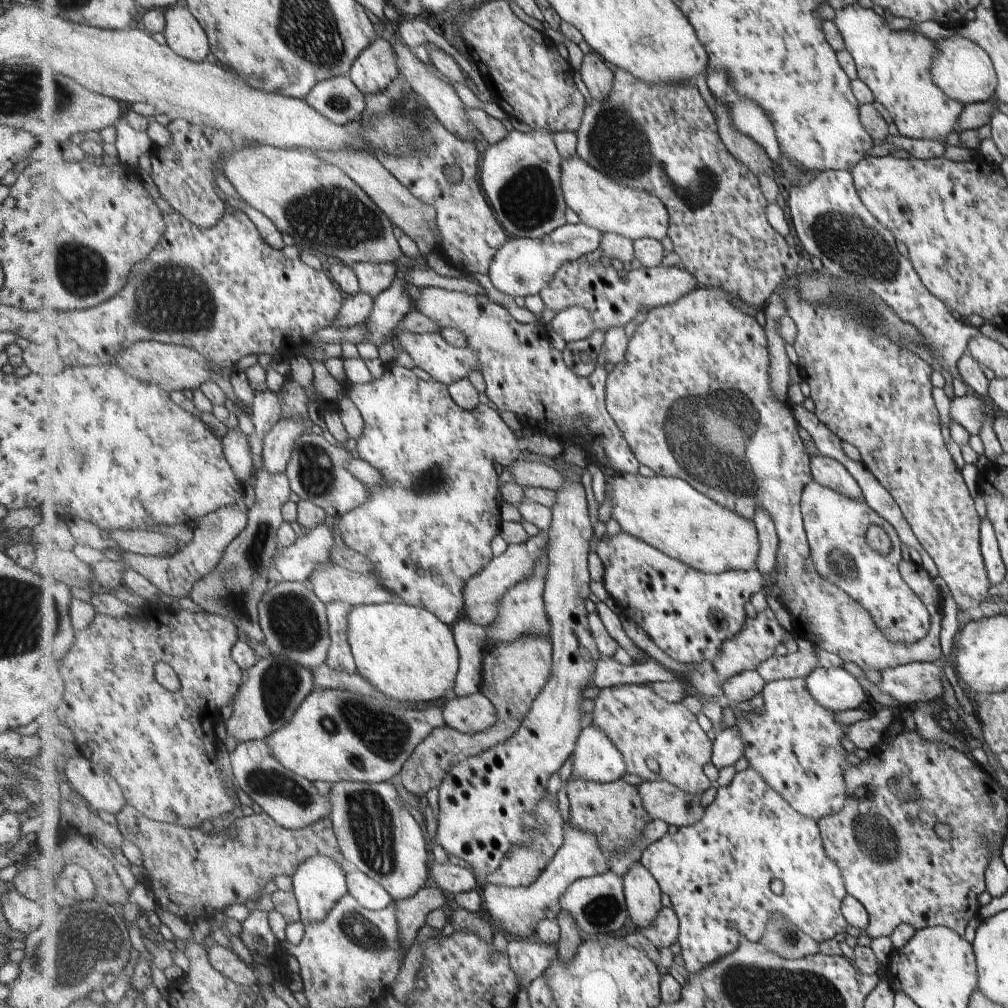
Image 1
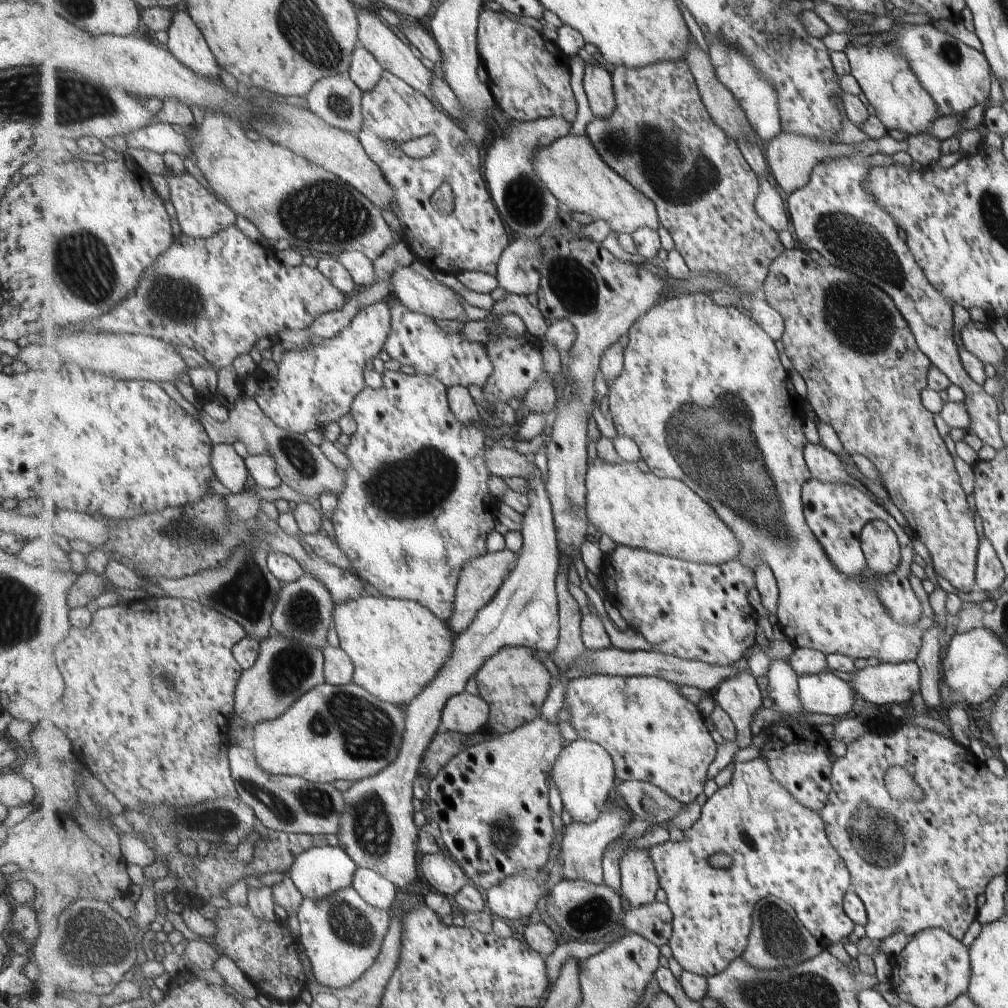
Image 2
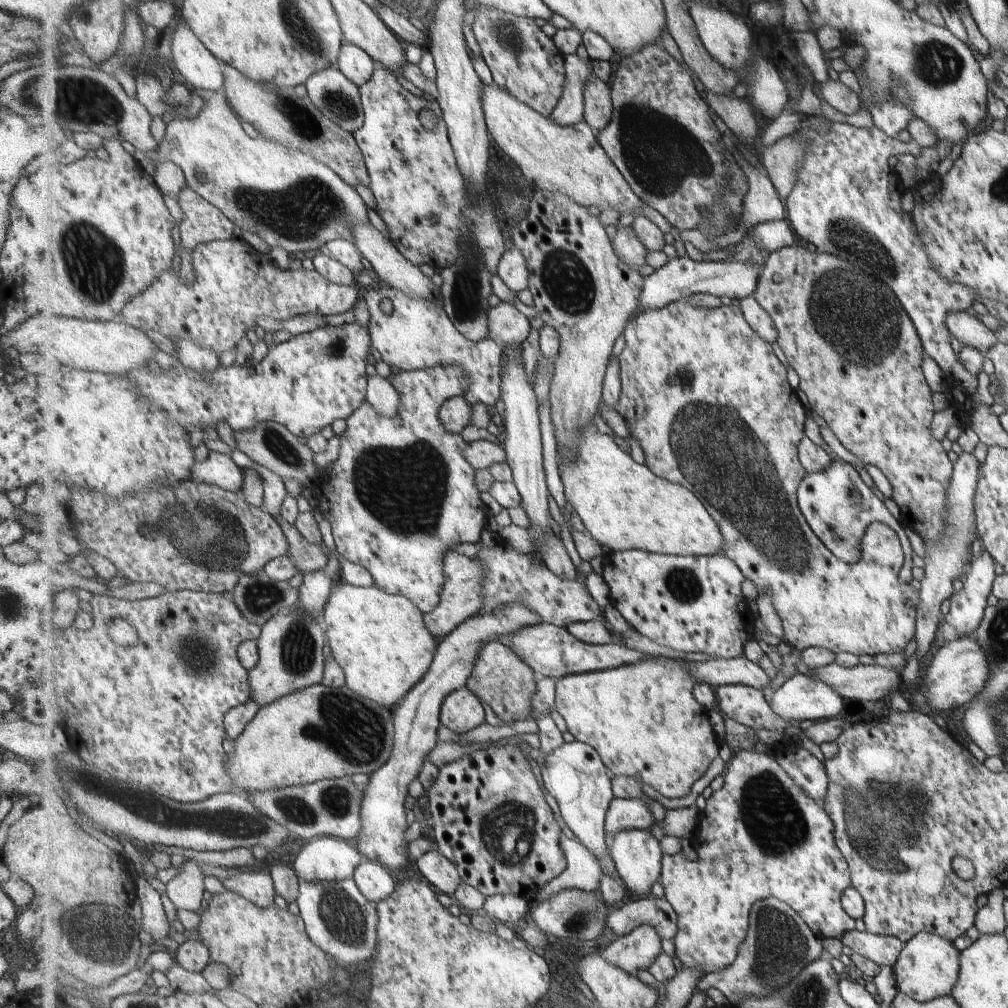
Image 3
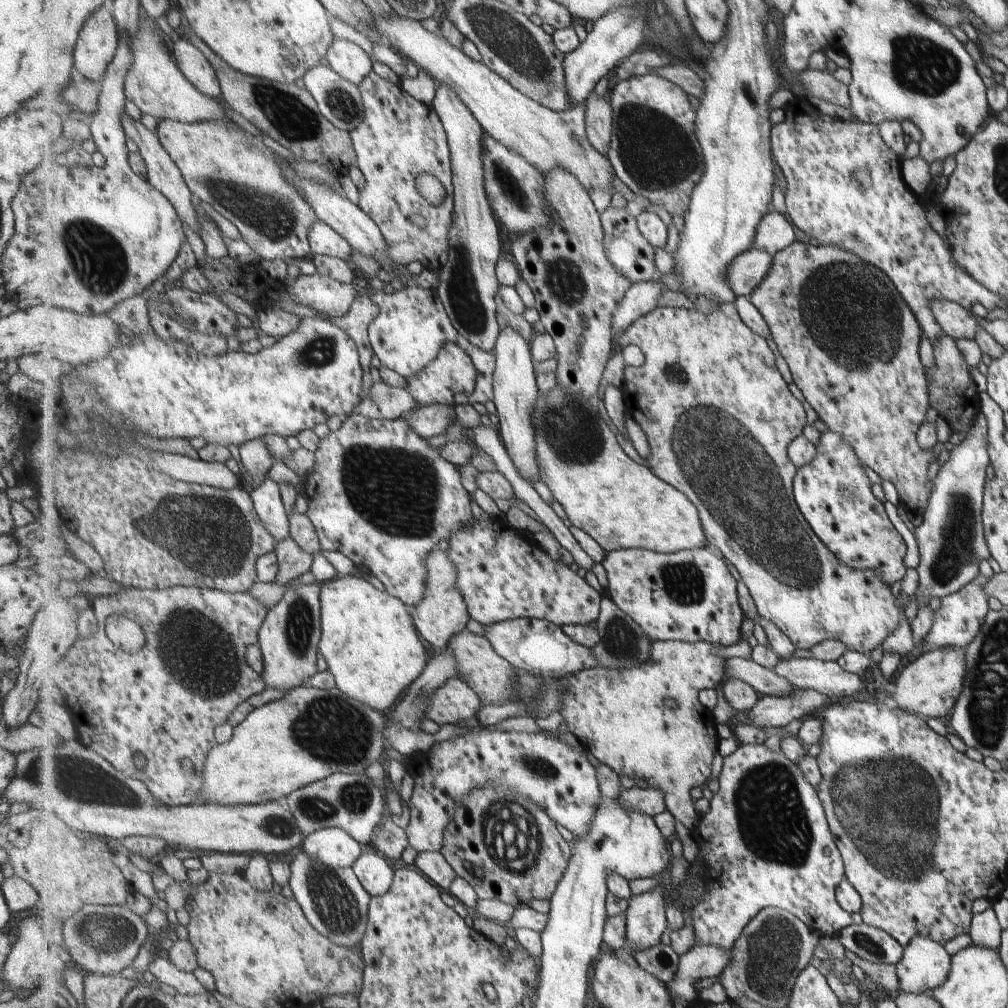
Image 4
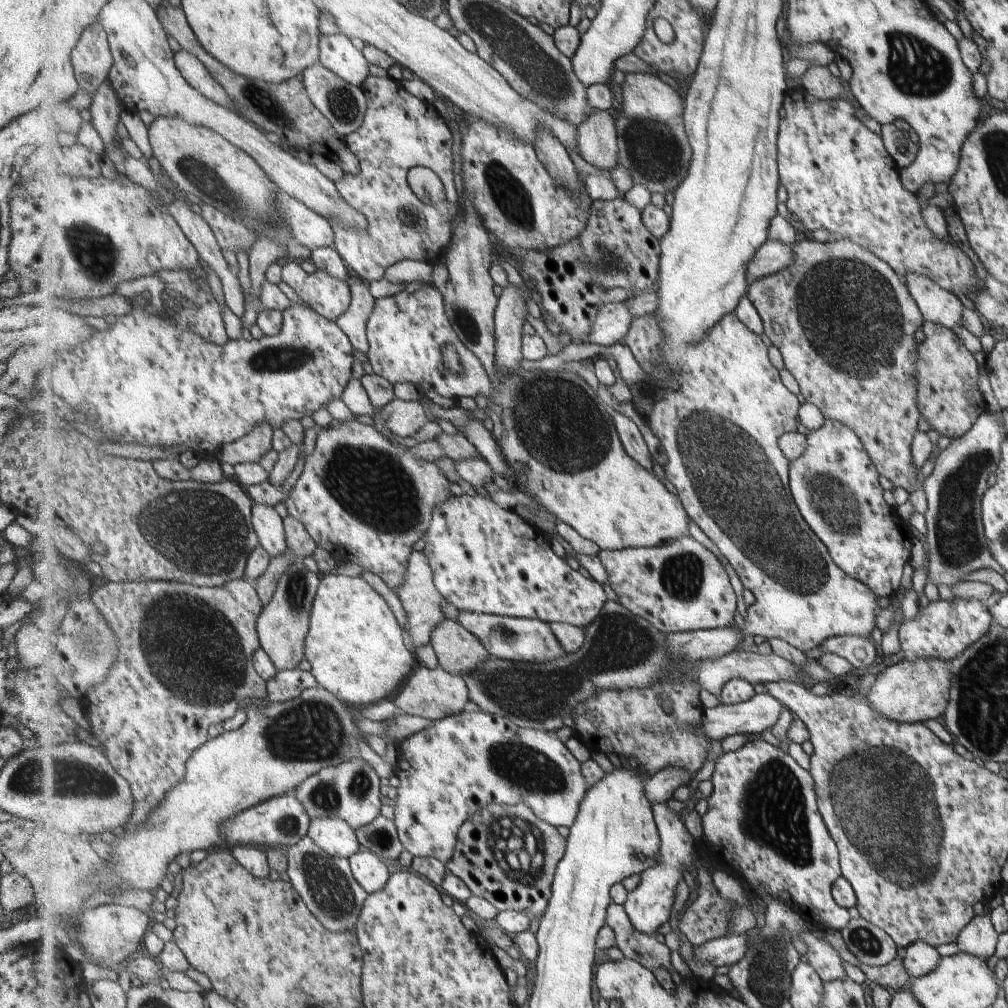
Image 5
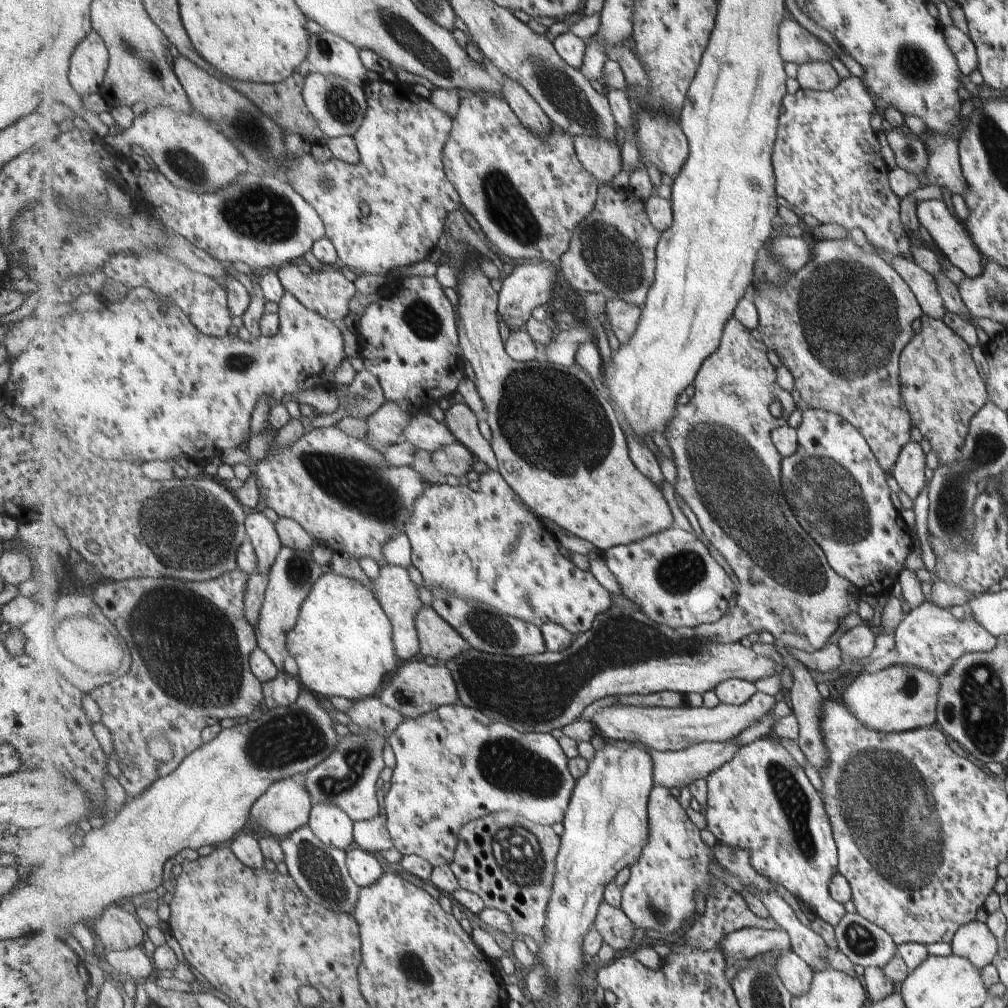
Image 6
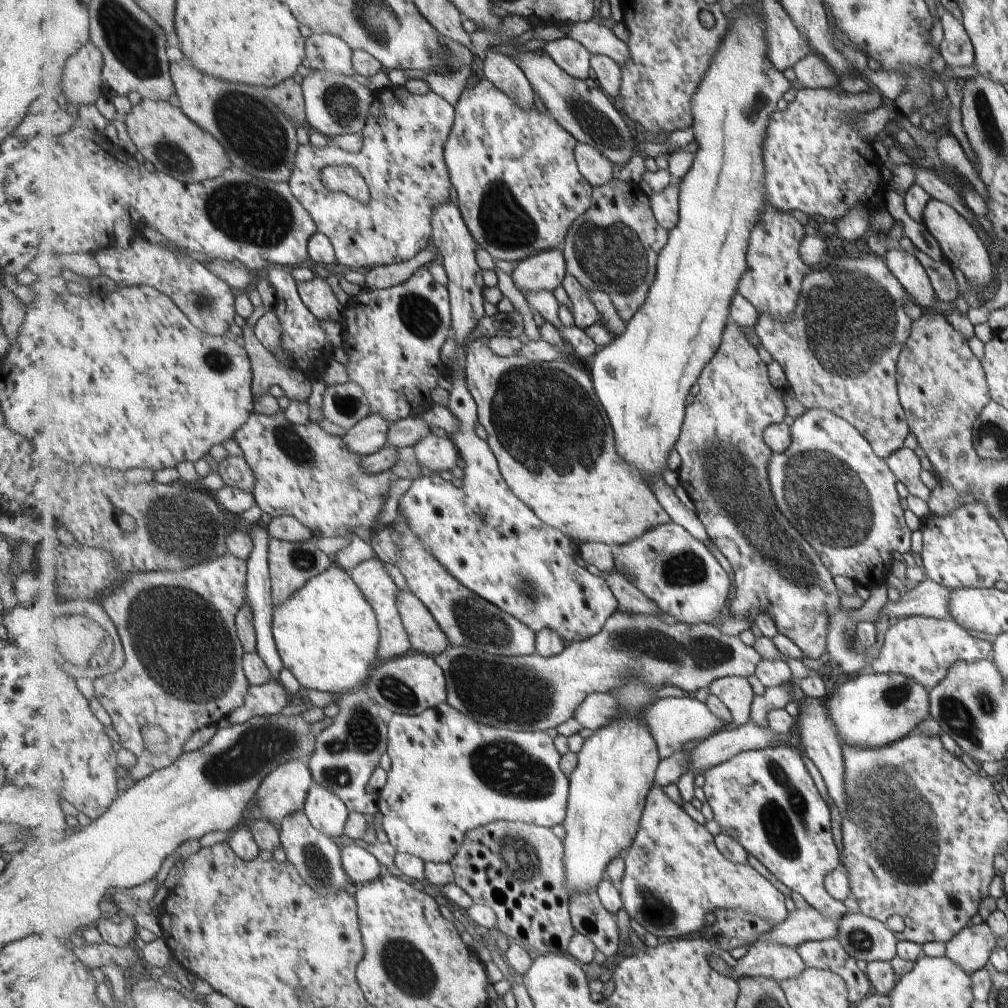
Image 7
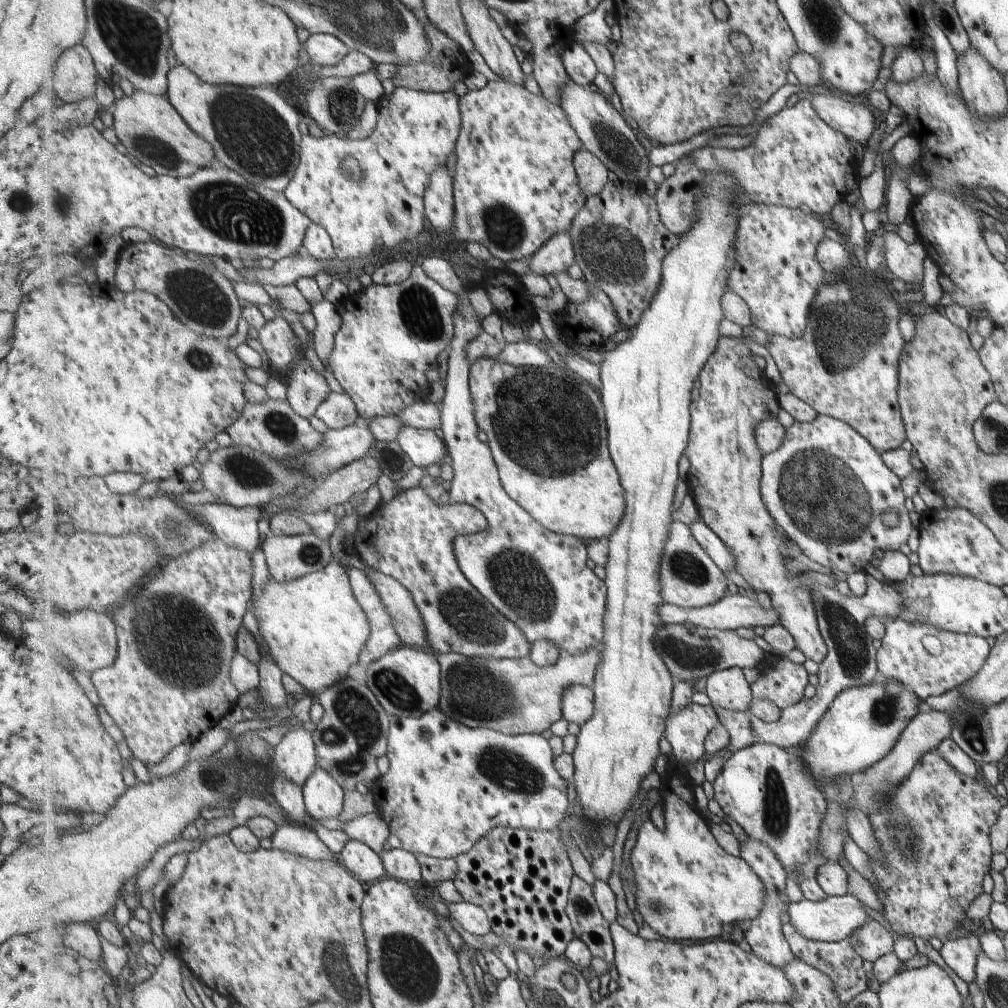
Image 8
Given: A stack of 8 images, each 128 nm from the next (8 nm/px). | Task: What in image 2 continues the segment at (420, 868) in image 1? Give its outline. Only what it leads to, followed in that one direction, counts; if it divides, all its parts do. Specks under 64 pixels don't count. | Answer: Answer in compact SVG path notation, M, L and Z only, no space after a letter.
M528 478L531 506L524 514L522 533L524 547L517 562L498 590L498 594L483 607L473 624L455 635L451 658L441 668L435 682L423 690L411 704L405 706L405 744L399 758L379 772L377 776L354 782L343 792L345 810L339 832L340 847L353 858L358 867L370 868L393 882L397 890L406 891L417 880L417 851L420 830L413 820L413 786L421 774L423 756L437 734L442 714L452 696L465 692L473 674L505 647L538 649L540 652L555 650L559 640L559 602L557 601L557 572L560 548L554 512L545 483Z

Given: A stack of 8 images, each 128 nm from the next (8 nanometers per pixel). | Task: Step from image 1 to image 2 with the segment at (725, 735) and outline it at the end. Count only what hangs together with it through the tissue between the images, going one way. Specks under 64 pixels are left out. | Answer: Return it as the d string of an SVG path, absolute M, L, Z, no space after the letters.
M751 670L739 672L737 676L723 680L714 692L717 706L725 708L731 718L733 718L735 728L737 729L737 738L735 738L732 743L725 741L721 744L718 749L718 755L708 770L708 776L710 778L715 778L715 776L717 776L723 768L727 768L727 766L733 762L735 752L737 752L737 750L745 748L753 742L753 735L755 732L752 732L751 722L753 722L753 718L755 718L757 710L763 706L763 694L761 694L761 688L759 688L759 684L757 684L755 677L756 676Z

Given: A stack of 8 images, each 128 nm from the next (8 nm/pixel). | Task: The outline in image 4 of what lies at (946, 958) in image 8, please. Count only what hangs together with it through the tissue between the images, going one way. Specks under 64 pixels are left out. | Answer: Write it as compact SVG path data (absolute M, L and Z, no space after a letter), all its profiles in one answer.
M991 906L971 919L971 930L968 932L971 945L983 946L998 950L1000 945L1000 926Z

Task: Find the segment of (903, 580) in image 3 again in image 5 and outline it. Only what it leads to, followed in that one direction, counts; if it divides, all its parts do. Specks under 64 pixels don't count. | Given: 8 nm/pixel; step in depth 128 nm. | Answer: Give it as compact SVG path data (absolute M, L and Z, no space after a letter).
M825 419L817 430L810 430L806 436L809 442L807 452L790 461L790 490L805 520L827 545L833 560L853 578L867 584L877 596L895 597L903 584L903 568L915 552L915 544L908 523L903 522L898 506L891 506L885 500L885 489L880 481L878 468L859 435L839 420Z

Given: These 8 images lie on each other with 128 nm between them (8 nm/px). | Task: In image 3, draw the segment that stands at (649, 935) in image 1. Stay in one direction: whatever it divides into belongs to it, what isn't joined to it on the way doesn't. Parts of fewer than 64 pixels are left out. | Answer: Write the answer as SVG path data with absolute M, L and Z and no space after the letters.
M650 895L647 899L631 897L631 902L614 907L609 913L609 927L621 938L639 926L653 926L662 939L672 940L679 932L677 912L666 898Z

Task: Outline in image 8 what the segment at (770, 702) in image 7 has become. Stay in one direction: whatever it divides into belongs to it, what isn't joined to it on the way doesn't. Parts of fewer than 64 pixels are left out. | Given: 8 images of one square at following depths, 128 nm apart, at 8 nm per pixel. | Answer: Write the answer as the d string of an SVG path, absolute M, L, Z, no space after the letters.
M787 655L771 658L751 685L755 698L770 700L782 710L803 700L809 674L805 666L793 664Z

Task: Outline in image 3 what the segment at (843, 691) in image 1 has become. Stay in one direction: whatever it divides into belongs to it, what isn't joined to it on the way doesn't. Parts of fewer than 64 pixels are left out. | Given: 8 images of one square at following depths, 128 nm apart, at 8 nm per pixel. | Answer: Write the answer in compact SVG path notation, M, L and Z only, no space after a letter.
M796 673L787 679L775 692L770 701L775 714L779 714L785 720L829 720L842 715L847 715L847 703L835 688L829 684L815 680L813 676Z

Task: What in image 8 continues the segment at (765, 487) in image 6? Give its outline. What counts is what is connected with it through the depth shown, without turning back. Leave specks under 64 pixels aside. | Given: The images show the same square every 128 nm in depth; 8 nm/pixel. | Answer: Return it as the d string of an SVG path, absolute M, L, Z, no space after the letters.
M723 336L719 339L718 350L715 351L715 354L707 361L705 368L703 368L703 372L701 372L701 376L698 381L698 399L695 402L692 402L690 408L692 414L692 425L689 444L685 452L685 456L691 463L686 478L688 492L698 509L699 516L715 531L715 534L717 534L717 536L719 536L719 538L721 538L721 540L729 546L729 550L735 554L735 558L737 558L736 572L746 580L747 584L749 584L749 592L752 593L752 595L755 595L758 591L767 592L771 598L772 606L777 608L777 612L779 612L779 616L781 616L779 626L787 628L787 630L793 634L793 638L796 640L796 648L799 649L807 659L811 659L813 662L820 665L828 655L828 646L820 629L815 600L813 597L813 586L823 586L826 584L827 588L835 588L835 586L837 586L837 580L835 580L833 576L827 576L827 574L822 574L820 572L815 573L815 571L808 570L807 572L799 572L794 576L789 576L787 573L786 564L788 558L784 555L784 547L792 547L792 550L794 550L796 554L801 552L796 546L796 543L782 530L781 527L779 527L778 522L775 518L773 518L773 516L771 516L771 512L769 512L769 508L767 508L767 504L765 504L763 500L760 486L762 483L762 460L765 458L765 454L762 452L761 448L759 448L759 444L757 444L757 436L755 436L757 426L759 426L759 424L761 424L764 420L776 419L777 412L779 412L779 408L781 409L782 407L779 402L780 397L775 392L773 383L765 376L765 373L761 370L761 366L753 360L753 355L755 355L753 351L745 346L745 343L740 337Z

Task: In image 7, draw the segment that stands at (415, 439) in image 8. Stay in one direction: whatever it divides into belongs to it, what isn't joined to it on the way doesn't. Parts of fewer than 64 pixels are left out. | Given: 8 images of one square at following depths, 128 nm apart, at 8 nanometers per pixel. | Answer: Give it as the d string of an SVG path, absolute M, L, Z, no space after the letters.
M432 433L425 436L423 442L417 442L414 448L419 462L432 472L451 471L457 468L457 460L461 457L457 444L450 437L442 438Z

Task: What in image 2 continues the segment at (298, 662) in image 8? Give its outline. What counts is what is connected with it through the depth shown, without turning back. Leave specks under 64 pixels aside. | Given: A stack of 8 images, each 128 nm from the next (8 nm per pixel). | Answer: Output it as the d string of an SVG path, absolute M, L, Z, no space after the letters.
M361 596L334 610L339 646L354 664L355 684L387 703L405 708L427 690L451 658L455 634L448 624L421 603L379 596Z

